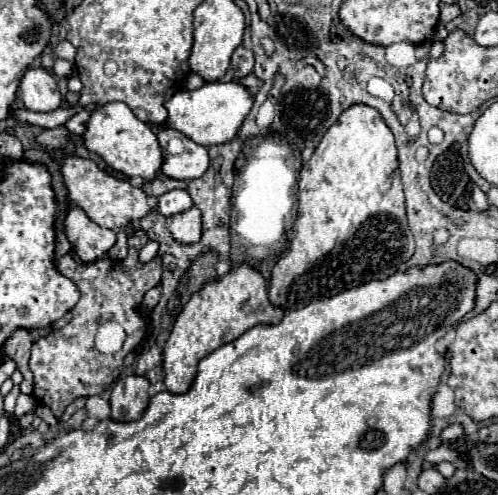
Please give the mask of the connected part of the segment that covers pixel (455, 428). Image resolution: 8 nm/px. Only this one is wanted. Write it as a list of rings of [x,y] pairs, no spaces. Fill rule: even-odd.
[[[459,423],[449,425],[449,427],[441,433],[441,441],[445,441],[445,443],[449,443],[449,441],[457,441],[457,439],[461,439],[461,437],[463,437],[463,429],[461,429]]]

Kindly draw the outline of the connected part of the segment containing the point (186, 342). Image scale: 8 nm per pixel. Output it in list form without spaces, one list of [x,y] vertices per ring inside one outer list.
[[[243,263],[237,269],[231,269],[223,279],[207,283],[199,293],[191,297],[191,301],[179,313],[171,335],[163,347],[163,371],[165,371],[165,387],[169,393],[181,395],[187,393],[195,375],[197,363],[219,349],[225,343],[235,341],[247,329],[263,323],[279,323],[283,319],[283,309],[273,307],[267,297],[267,283],[263,275]]]

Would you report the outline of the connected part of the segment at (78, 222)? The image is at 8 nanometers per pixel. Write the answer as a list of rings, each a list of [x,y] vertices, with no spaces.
[[[79,207],[69,209],[65,217],[65,231],[79,259],[87,263],[101,259],[117,241],[111,229],[93,223]]]

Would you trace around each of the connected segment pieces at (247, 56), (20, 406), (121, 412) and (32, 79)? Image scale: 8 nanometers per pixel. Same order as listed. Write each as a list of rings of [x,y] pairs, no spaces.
[[[237,47],[233,57],[231,57],[231,67],[235,71],[235,77],[237,79],[247,77],[253,71],[253,65],[255,65],[253,53],[249,49],[245,49],[245,47]]]
[[[19,395],[17,397],[17,407],[15,407],[15,417],[17,419],[21,419],[25,413],[29,413],[29,411],[35,411],[37,409],[37,401],[35,401],[35,397],[33,395]]]
[[[129,375],[121,377],[111,391],[111,419],[129,423],[143,415],[149,403],[147,377]]]
[[[41,67],[27,69],[19,89],[21,89],[21,99],[29,111],[49,113],[59,109],[63,103],[63,97],[57,89],[53,75]]]

